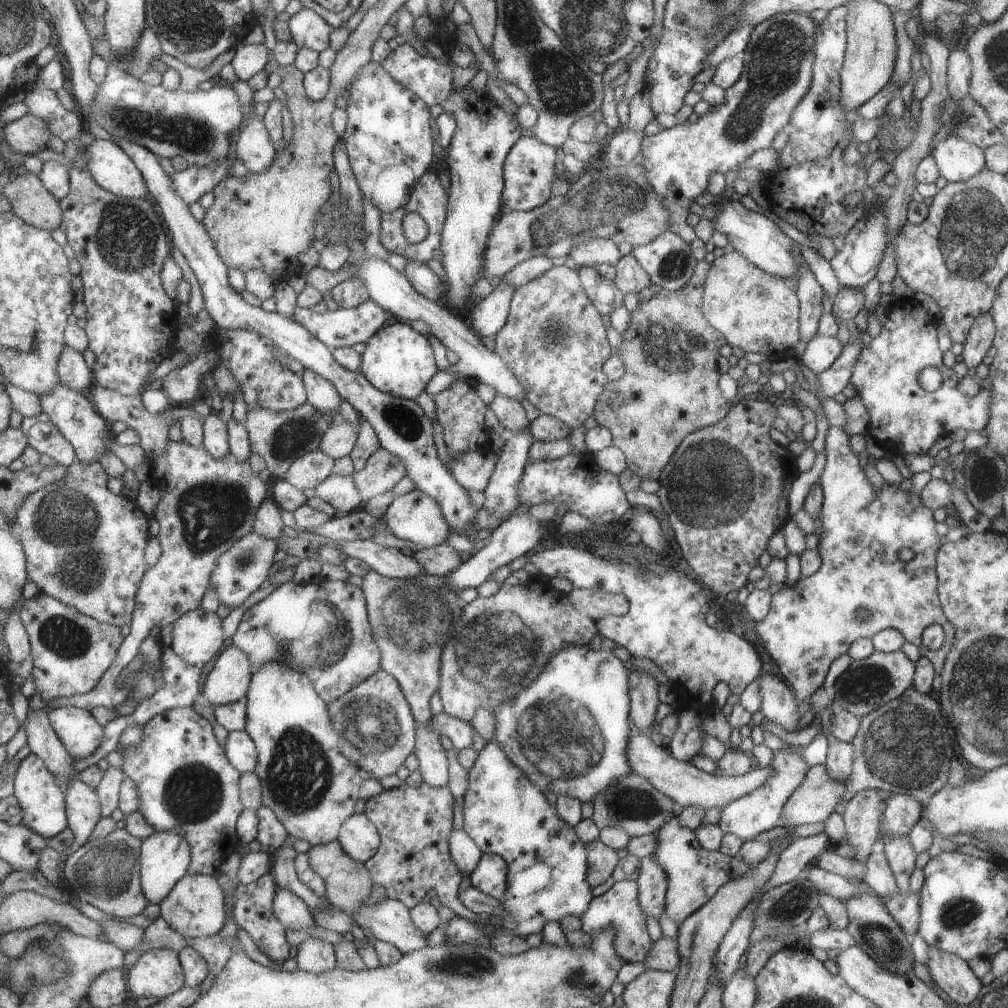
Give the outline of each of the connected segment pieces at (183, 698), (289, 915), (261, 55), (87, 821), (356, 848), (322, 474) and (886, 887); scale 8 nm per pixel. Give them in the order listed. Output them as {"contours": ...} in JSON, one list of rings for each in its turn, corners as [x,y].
{"contours":[[[[162,644],[160,668],[161,676],[163,677],[164,681],[163,687],[158,687],[158,689],[151,696],[149,696],[149,698],[144,698],[141,702],[138,702],[131,714],[124,717],[117,716],[113,720],[110,720],[109,724],[106,726],[106,737],[104,738],[104,744],[101,745],[91,757],[75,759],[78,772],[83,772],[83,770],[89,768],[91,765],[99,764],[103,758],[107,759],[109,752],[115,751],[115,748],[117,748],[118,734],[126,726],[138,724],[139,726],[143,727],[145,722],[147,722],[150,718],[153,718],[153,715],[161,714],[162,710],[173,707],[191,707],[193,702],[199,698],[200,666],[187,664],[171,650],[169,645]]],[[[277,886],[272,898],[272,911],[274,917],[285,929],[315,927],[313,917],[308,906],[290,890]]],[[[239,44],[230,61],[239,81],[249,80],[257,71],[263,69],[269,60],[269,51],[263,44]]],[[[77,779],[66,792],[66,805],[74,842],[82,847],[93,838],[97,824],[104,817],[100,794],[96,788]]],[[[354,812],[341,823],[336,842],[349,858],[364,863],[376,853],[380,838],[364,813]]],[[[315,449],[296,458],[287,468],[283,480],[300,491],[314,489],[327,476],[333,473],[334,460]]],[[[871,853],[863,866],[863,882],[881,899],[896,895],[899,890],[883,853]]]]}

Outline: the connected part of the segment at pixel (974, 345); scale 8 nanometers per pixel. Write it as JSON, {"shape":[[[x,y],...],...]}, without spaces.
{"shape":[[[980,314],[971,325],[966,339],[962,344],[961,360],[968,373],[972,373],[973,369],[981,363],[985,352],[992,346],[995,325],[990,314]]]}

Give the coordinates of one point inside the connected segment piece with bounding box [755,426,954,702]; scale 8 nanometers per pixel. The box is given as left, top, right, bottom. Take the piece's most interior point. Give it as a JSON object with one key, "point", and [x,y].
{"point":[861,587]}

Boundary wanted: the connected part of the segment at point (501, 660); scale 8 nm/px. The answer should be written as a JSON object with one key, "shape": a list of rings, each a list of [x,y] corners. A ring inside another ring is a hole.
{"shape":[[[523,569],[511,571],[501,581],[499,590],[488,597],[477,597],[461,604],[461,614],[452,622],[446,641],[440,650],[438,687],[442,712],[470,723],[474,711],[485,708],[489,712],[502,702],[516,697],[544,669],[547,661],[564,647],[585,646],[597,634],[596,624],[573,608],[566,593],[554,589],[549,581],[529,575]]]}

